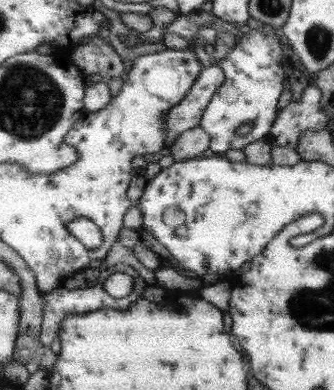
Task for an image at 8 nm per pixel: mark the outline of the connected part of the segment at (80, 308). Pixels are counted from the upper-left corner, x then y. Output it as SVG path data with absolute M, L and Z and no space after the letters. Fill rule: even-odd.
M118 263L104 269L98 279L97 284L92 287L87 288L76 288L67 289L64 286L56 287L48 293L42 293L43 298L43 321L41 322L41 335L39 339L44 346L44 350L50 348L50 344L54 338L57 336L59 329L59 324L62 322L62 318L70 313L82 314L83 312L92 312L96 309L108 308L118 308L124 310L132 306L133 302L143 297L144 289L147 287L146 281L142 279L140 273L132 268L130 265L124 263ZM114 273L126 273L129 274L134 279L134 286L132 292L126 295L126 298L114 299L104 290L104 281Z

